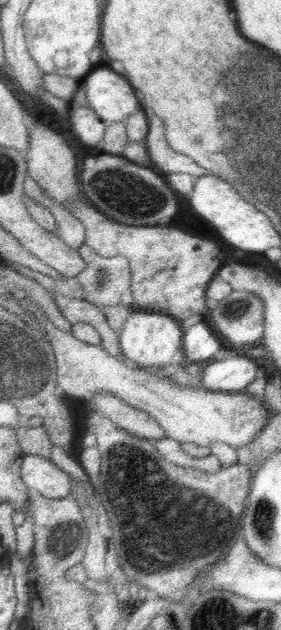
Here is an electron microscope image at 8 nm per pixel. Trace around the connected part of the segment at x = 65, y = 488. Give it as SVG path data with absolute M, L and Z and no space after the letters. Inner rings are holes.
M25 456L21 462L21 480L31 490L51 500L61 500L71 496L73 480L69 474L59 470L51 460L41 456Z

